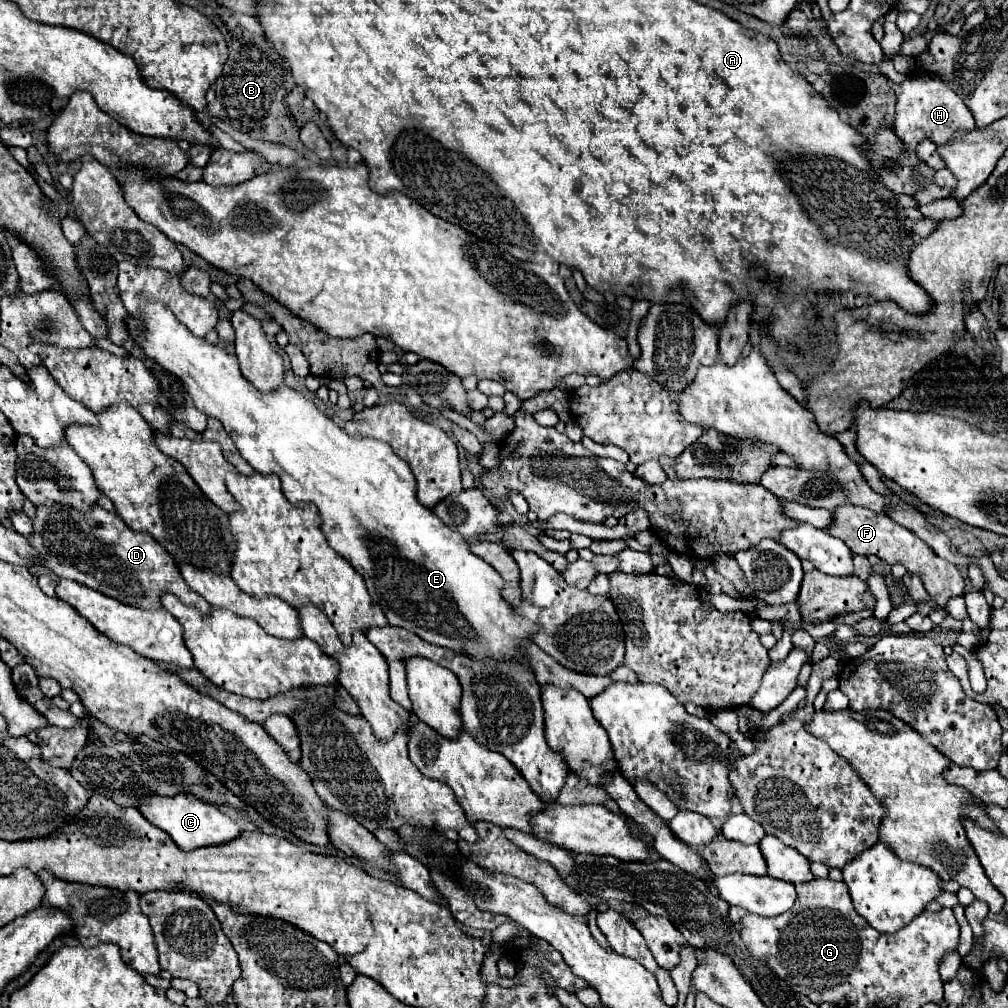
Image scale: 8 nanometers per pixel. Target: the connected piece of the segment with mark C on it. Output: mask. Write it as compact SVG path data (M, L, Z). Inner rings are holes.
M153 794L153 796L149 796L149 800L141 800L141 804L137 808L151 824L165 830L181 850L223 844L223 842L229 842L241 834L241 830L237 828L237 824L229 816L221 814L215 806L209 806L207 802L197 800L195 796L185 796L185 794L157 796L157 794Z

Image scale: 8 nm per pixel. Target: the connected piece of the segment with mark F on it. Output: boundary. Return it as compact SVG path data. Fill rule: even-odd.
M843 504L841 508L833 510L831 524L825 528L831 536L841 538L855 554L865 554L865 556L879 556L887 564L903 564L909 574L917 574L929 592L929 596L939 602L941 606L947 604L949 598L953 596L963 596L965 590L965 580L959 572L957 566L945 562L939 558L919 536L915 536L911 530L899 526L885 514L877 514L873 510L857 508L853 504Z

